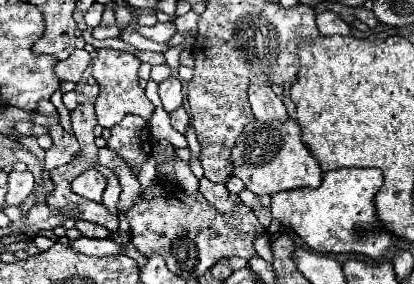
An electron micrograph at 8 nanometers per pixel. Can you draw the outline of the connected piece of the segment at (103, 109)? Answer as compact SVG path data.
M99 49L97 51L97 59L93 61L93 77L97 79L101 93L95 101L95 113L97 113L97 121L101 127L113 127L117 125L127 113L135 113L141 115L143 119L151 119L153 113L153 103L145 97L145 91L139 87L139 71L141 61L131 55L131 53L123 53L123 51L113 51L113 49Z

